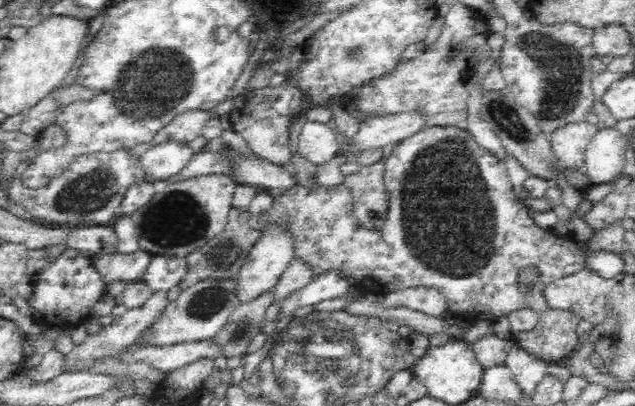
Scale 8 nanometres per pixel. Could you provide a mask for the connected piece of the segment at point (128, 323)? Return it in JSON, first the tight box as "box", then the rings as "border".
{"box":[62,292,165,375],"border":[[[156,292],[150,296],[150,299],[141,308],[127,309],[120,317],[116,317],[110,324],[101,325],[101,330],[92,335],[88,335],[80,344],[68,353],[65,353],[64,365],[62,366],[62,372],[65,375],[80,374],[80,372],[93,372],[91,368],[95,368],[97,362],[105,360],[105,358],[117,357],[123,348],[126,348],[133,342],[133,338],[153,320],[153,314],[155,310],[162,306],[161,300],[163,300],[165,292]]]}

